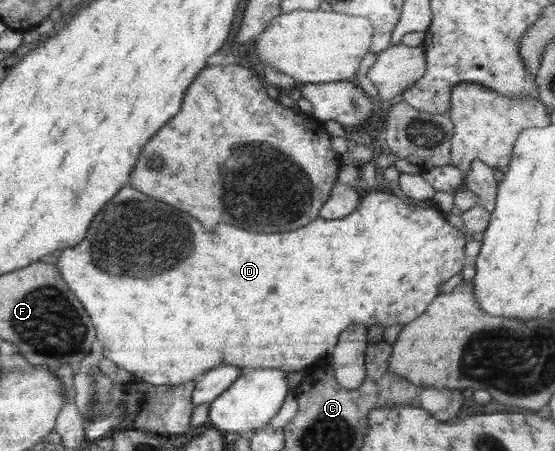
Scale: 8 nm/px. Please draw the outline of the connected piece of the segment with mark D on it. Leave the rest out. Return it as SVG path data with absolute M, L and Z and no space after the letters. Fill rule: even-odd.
M125 186L117 192L115 198L111 198L111 202L105 204L103 212L99 212L99 216L93 218L85 240L73 248L64 248L61 251L55 268L59 270L62 278L65 278L65 282L81 300L89 318L93 320L97 338L103 342L103 348L105 348L103 350L105 357L112 360L119 368L131 372L141 381L155 386L179 385L197 380L208 370L217 368L221 364L231 364L242 370L274 368L287 373L295 372L305 369L322 356L331 354L339 335L351 324L361 324L367 328L379 325L385 329L391 325L405 326L412 322L427 310L431 301L441 292L441 286L449 278L462 273L463 267L469 262L464 251L468 239L457 227L451 226L446 214L442 213L431 200L413 201L413 203L414 207L407 206L401 198L393 195L392 192L389 193L383 187L367 192L349 216L335 220L319 217L295 232L255 234L255 232L245 232L241 228L235 228L231 224L219 224L215 234L207 234L203 226L199 224L199 220L195 220L193 216L187 216L187 212L179 212L177 208L171 208L169 204L153 200L151 196L145 196L137 192L135 188ZM131 290L137 290L137 296L133 296Z

